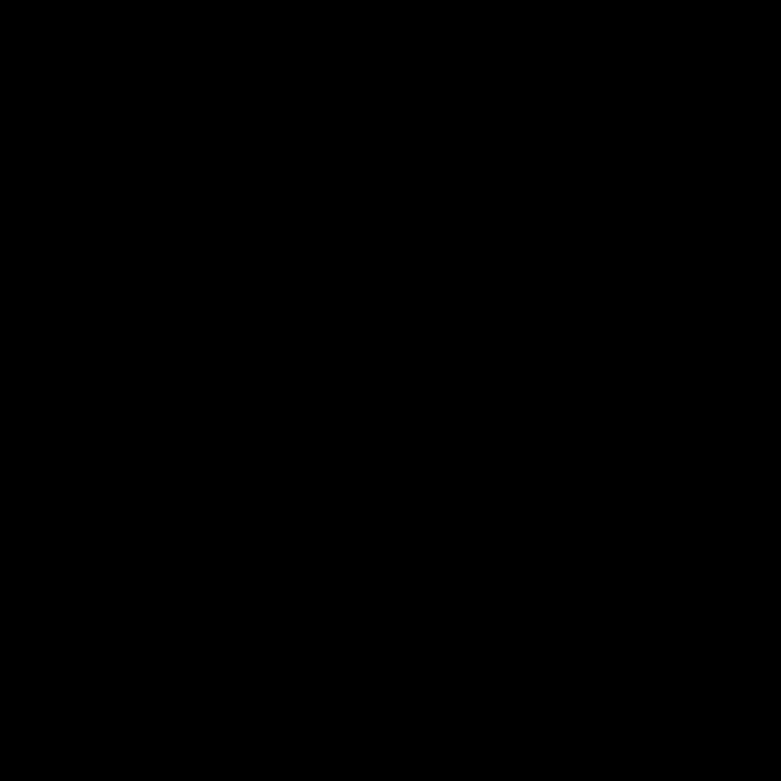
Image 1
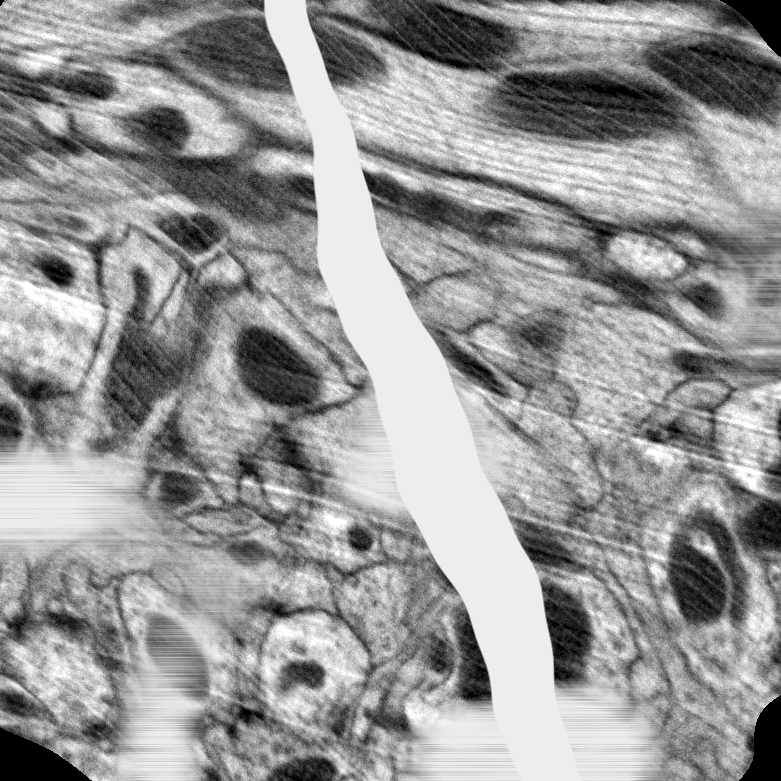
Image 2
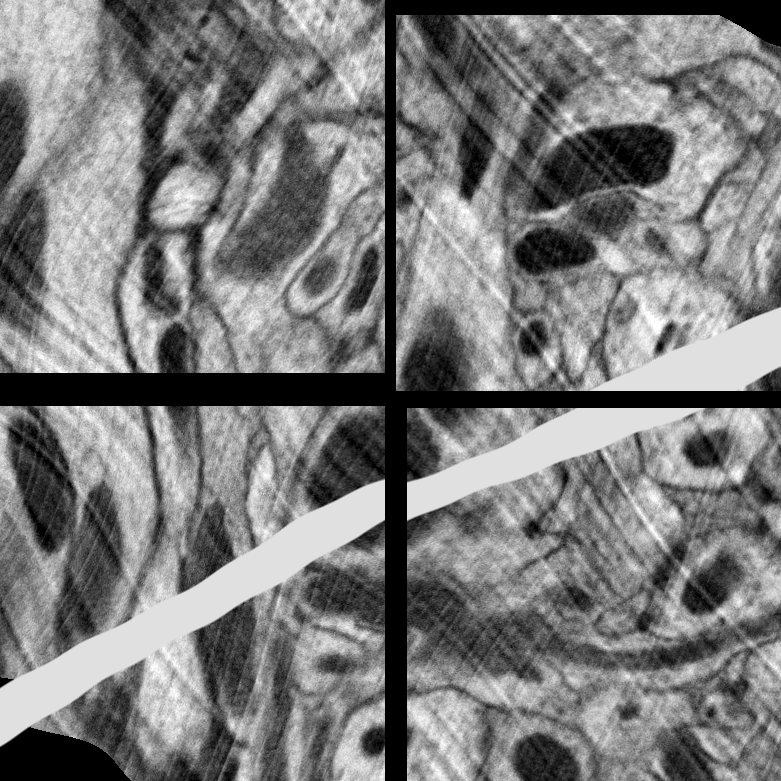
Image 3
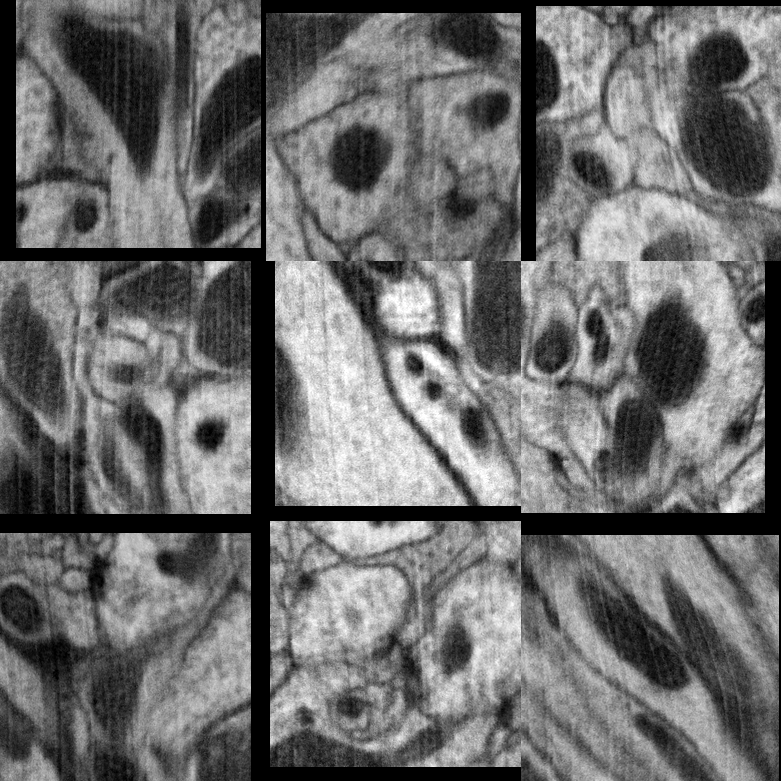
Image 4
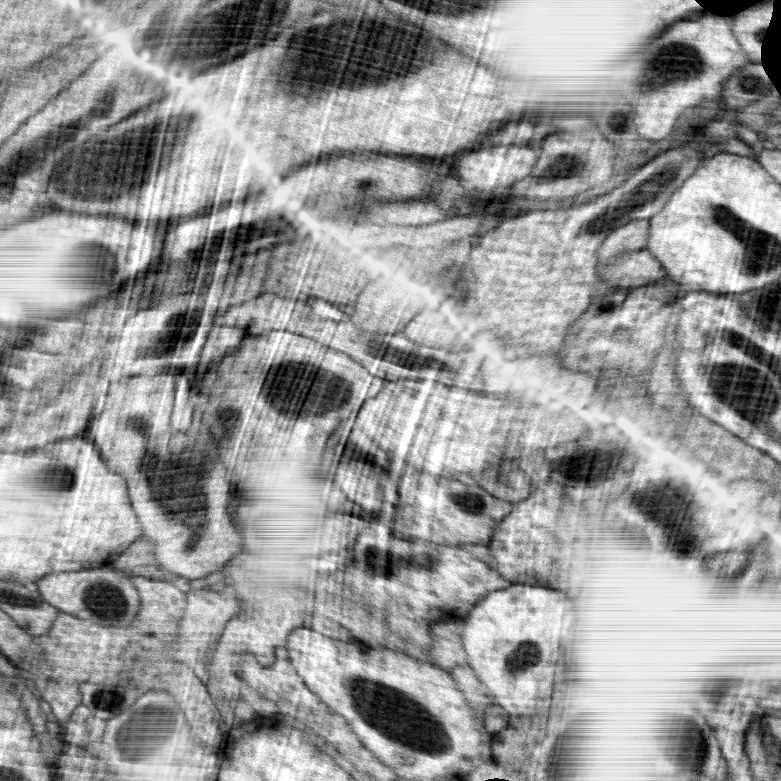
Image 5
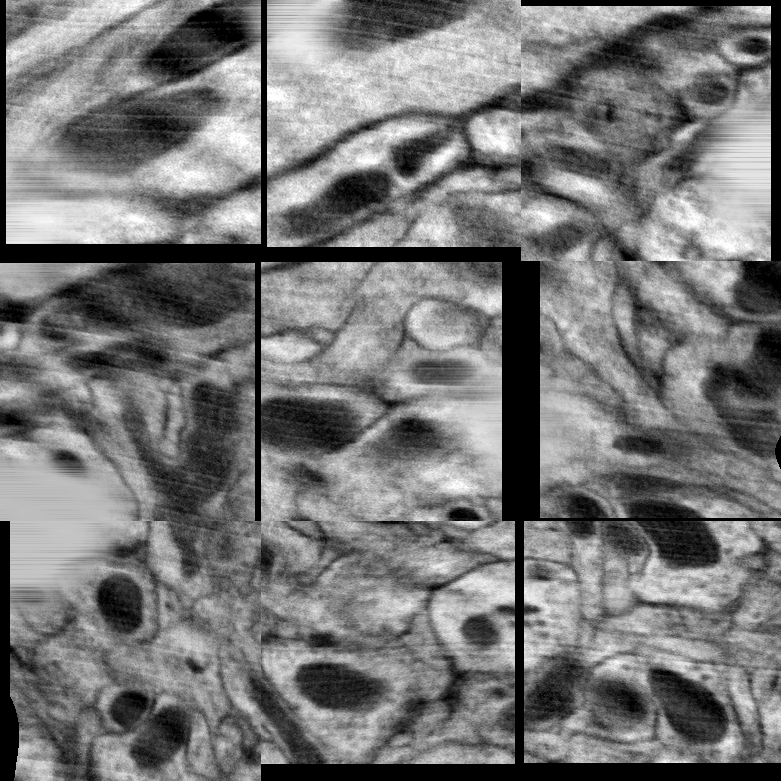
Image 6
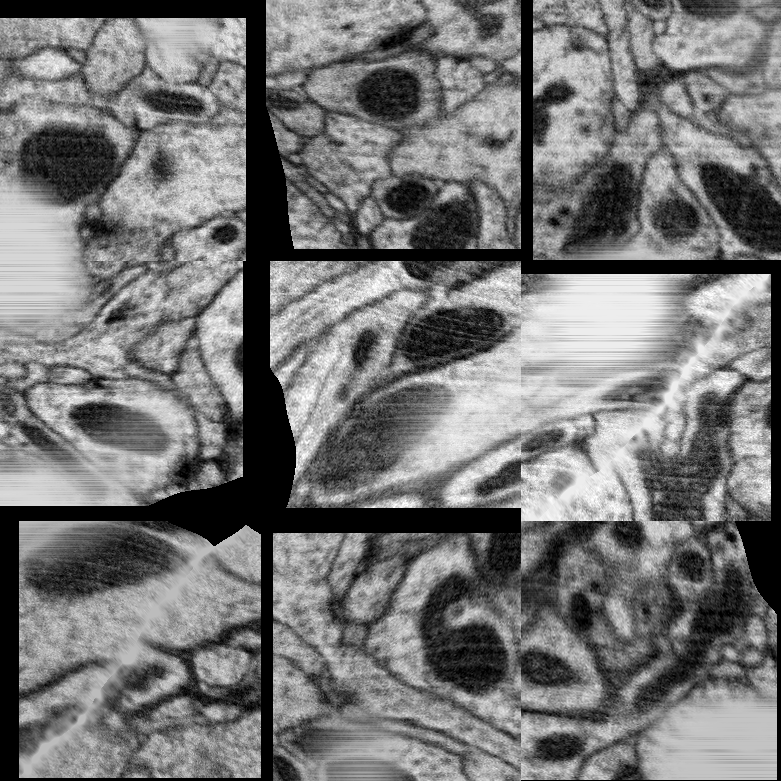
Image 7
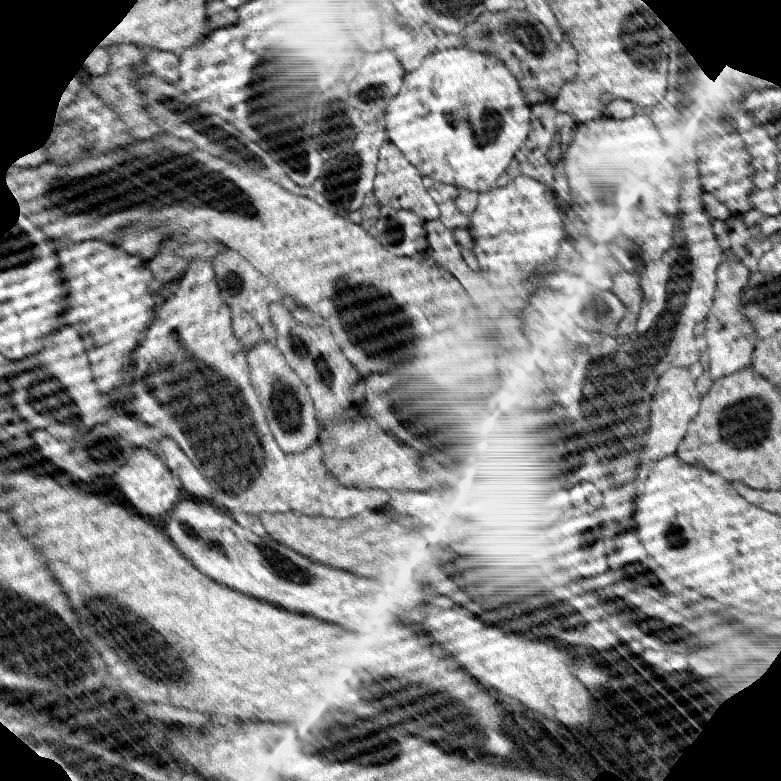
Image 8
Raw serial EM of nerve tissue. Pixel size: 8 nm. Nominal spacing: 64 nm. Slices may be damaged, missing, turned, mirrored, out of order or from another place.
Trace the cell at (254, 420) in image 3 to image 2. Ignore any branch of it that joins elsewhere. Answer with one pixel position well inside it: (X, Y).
(621, 360)

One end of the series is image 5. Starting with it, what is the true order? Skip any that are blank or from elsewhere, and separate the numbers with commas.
5, 2, 7, 6, 3, 8, 4

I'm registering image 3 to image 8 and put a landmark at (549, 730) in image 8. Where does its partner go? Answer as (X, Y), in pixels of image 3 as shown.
(124, 728)

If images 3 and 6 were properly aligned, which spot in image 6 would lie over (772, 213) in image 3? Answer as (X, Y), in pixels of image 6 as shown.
(663, 659)

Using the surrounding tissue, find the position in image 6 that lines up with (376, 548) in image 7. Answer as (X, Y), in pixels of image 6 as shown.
(646, 303)

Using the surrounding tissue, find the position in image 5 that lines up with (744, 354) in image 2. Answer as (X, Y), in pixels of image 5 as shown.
(636, 183)

